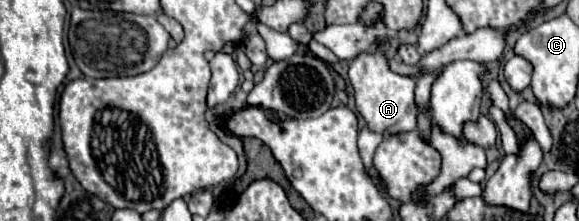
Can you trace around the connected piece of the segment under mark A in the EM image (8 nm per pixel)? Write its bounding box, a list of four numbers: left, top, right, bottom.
[349,49,417,135]

